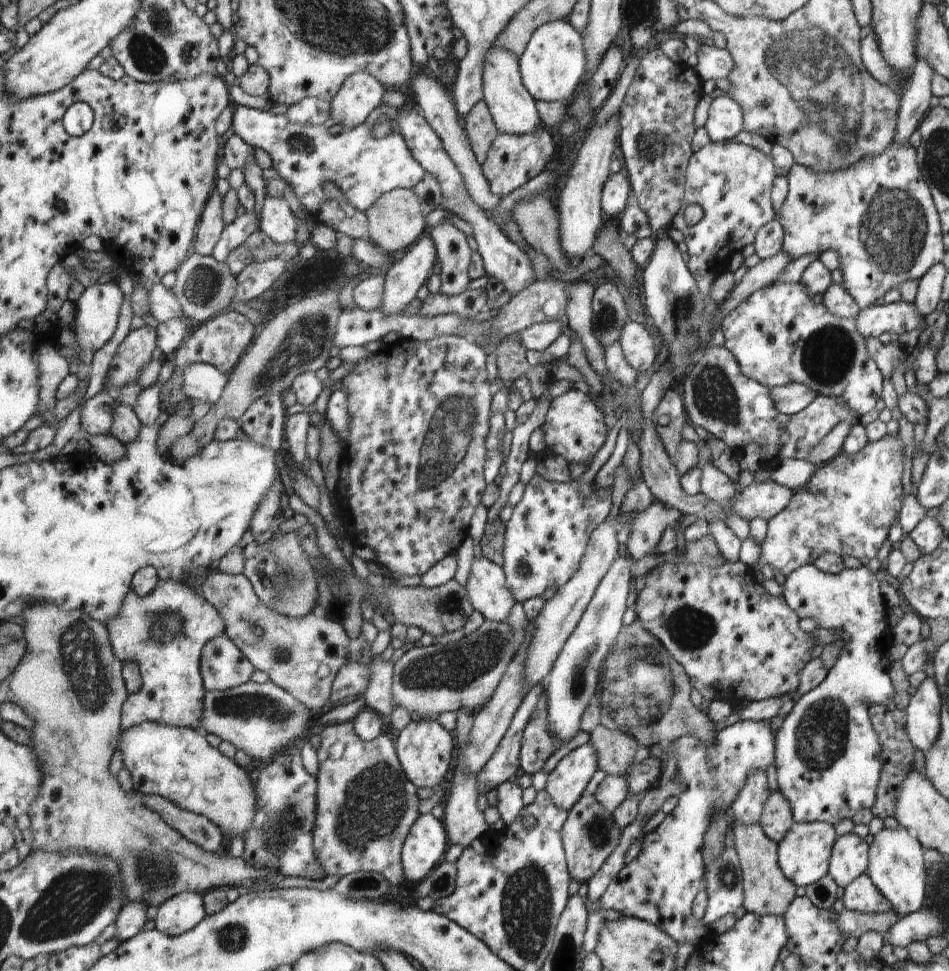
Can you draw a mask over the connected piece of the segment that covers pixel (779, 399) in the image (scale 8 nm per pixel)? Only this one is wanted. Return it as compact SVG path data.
M796 382L769 390L779 411L788 416L804 410L818 396L810 386Z

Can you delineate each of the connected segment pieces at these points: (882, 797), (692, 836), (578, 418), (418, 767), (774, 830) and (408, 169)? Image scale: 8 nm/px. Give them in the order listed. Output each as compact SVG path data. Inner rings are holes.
M870 706L869 713L872 728L878 734L878 742L880 742L880 748L882 748L882 752L880 752L882 770L880 770L880 780L878 780L878 786L876 786L876 800L872 804L871 811L873 816L877 816L884 821L888 816L894 817L896 798L899 798L900 786L913 769L915 745L911 742L906 726L896 724L896 720L894 720L894 716L892 716L891 710L888 710L887 706Z
M747 720L724 727L714 736L714 742L704 744L696 735L681 736L678 740L665 746L665 756L676 756L678 760L676 780L682 787L681 795L675 802L672 812L665 815L664 820L653 830L642 836L641 851L637 859L625 864L619 876L616 876L606 892L600 896L600 908L596 912L588 913L587 928L582 940L582 952L594 953L598 947L600 930L607 920L601 916L602 910L618 910L623 916L643 919L646 922L659 926L677 943L690 942L696 945L698 940L706 934L706 925L701 920L696 920L692 914L694 898L700 890L700 870L702 870L702 856L700 846L706 840L707 830L711 821L720 810L731 808L732 802L739 796L740 789L747 782L747 778L756 770L764 770L774 764L776 752L776 734L770 728L770 721L748 722Z
M576 389L568 390L552 399L544 420L540 429L544 434L546 450L562 456L572 464L582 463L588 466L592 456L602 448L606 440L606 426L602 412L594 406L588 393Z
M422 718L419 722L411 720L394 739L394 743L400 766L416 788L434 789L446 778L454 752L454 736L438 719Z
M779 790L771 792L771 796L766 802L766 808L763 809L762 820L759 823L777 843L787 836L796 823L791 803Z
M386 102L374 108L366 122L355 126L348 132L330 134L323 125L312 126L298 124L286 118L257 109L236 105L232 128L250 147L261 148L272 160L271 168L290 186L296 195L302 210L315 217L320 206L324 206L327 193L324 185L332 182L342 192L341 202L348 202L358 210L365 212L379 200L383 194L394 189L412 189L423 180L426 171L408 150L400 131L393 130L384 138L375 138L375 124L380 116L386 116L394 122L400 109L388 106Z

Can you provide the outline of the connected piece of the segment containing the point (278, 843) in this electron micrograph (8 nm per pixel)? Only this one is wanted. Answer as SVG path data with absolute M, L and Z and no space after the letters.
M300 748L284 750L263 767L256 780L256 790L259 808L255 825L243 838L241 857L252 866L276 870L283 877L300 876L312 880L326 877L312 846L312 830L316 822L316 778L304 770Z

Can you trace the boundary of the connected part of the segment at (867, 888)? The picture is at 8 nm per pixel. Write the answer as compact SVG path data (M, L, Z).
M867 873L860 874L855 881L846 886L841 899L847 910L881 912L890 908L887 897L882 895Z

